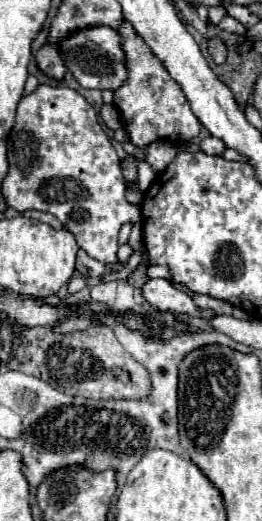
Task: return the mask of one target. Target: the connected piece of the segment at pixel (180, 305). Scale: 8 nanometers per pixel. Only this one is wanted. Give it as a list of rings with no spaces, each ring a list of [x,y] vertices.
[[[148,279],[142,287],[142,293],[150,305],[160,311],[174,311],[174,313],[188,313],[192,317],[214,317],[212,309],[200,309],[186,293],[174,289],[168,279]]]

